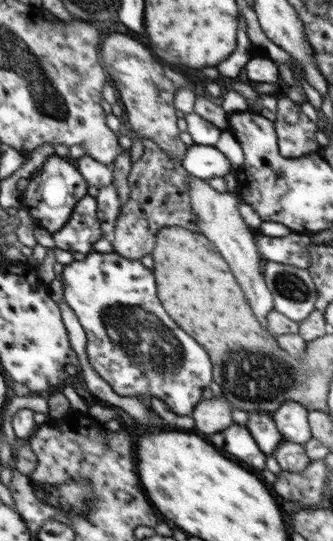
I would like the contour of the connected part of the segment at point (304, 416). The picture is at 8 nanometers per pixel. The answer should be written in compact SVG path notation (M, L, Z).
M287 399L270 416L284 439L292 443L305 444L313 437L308 414L309 411L301 400Z

